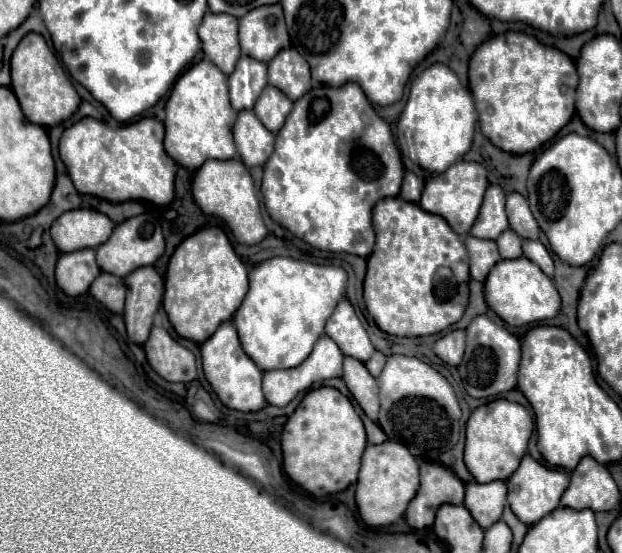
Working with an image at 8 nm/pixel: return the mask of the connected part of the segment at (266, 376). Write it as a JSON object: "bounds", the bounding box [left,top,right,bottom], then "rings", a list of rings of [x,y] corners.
{"bounds":[263,335,343,407],"rings":[[[327,335],[319,337],[319,341],[315,343],[311,355],[299,367],[283,369],[283,371],[265,371],[263,373],[263,393],[265,393],[267,403],[277,405],[277,407],[283,407],[299,391],[307,391],[313,383],[325,381],[325,379],[331,379],[331,377],[341,377],[341,363],[343,363],[343,353],[337,347],[337,343],[331,337],[327,337]]]}

